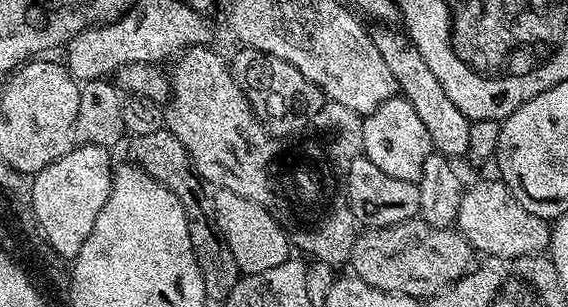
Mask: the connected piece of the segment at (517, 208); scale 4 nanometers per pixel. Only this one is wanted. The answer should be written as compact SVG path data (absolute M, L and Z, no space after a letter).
M500 180L478 182L462 195L456 229L468 240L479 255L492 258L519 258L542 256L550 248L551 223L536 216L512 196L510 189Z

